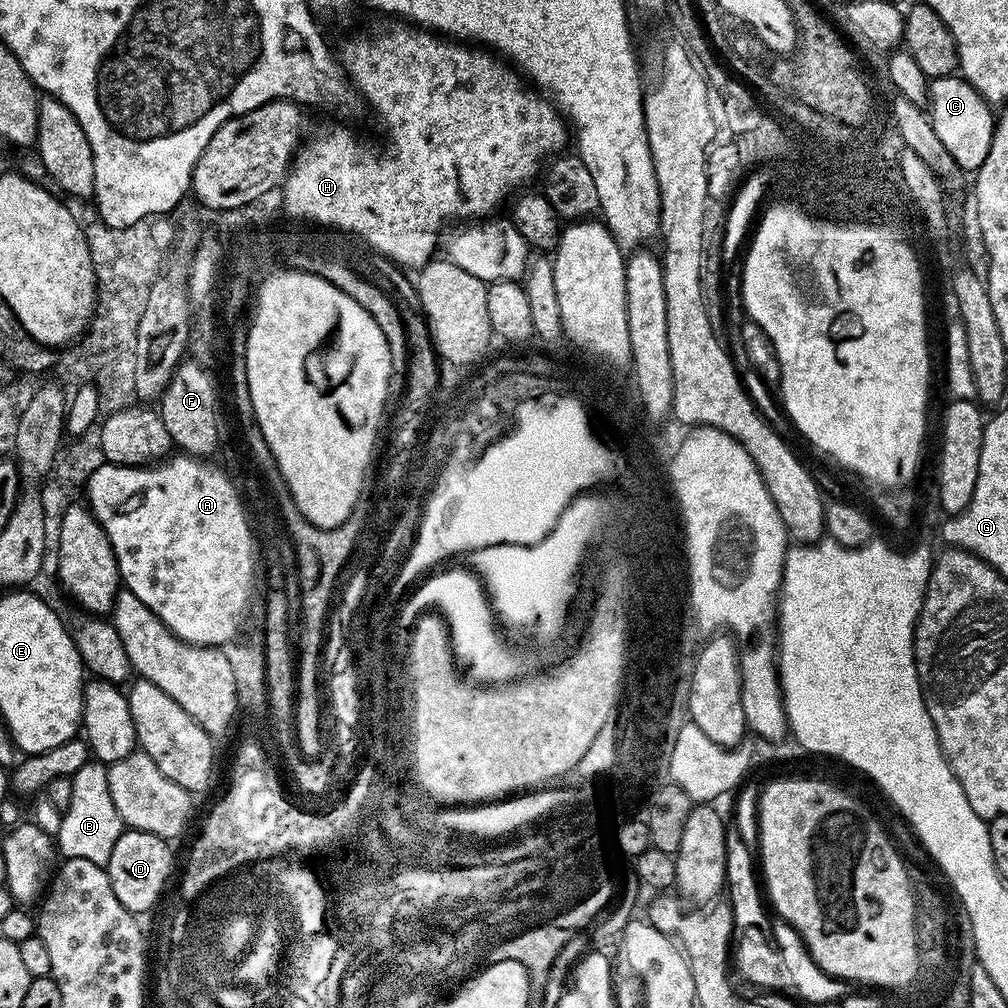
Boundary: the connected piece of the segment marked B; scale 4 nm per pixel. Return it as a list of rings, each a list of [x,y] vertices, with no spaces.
[[[90,760],[73,776],[72,800],[61,820],[56,833],[59,853],[66,858],[82,857],[96,865],[106,866],[114,843],[124,831],[124,823],[110,797],[108,769],[101,762]]]

